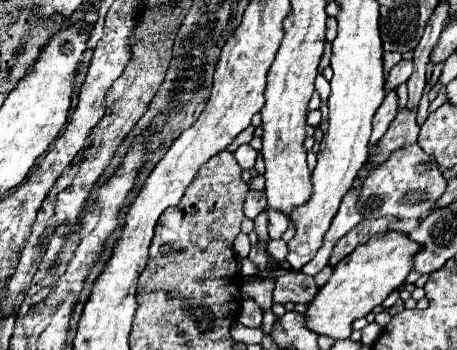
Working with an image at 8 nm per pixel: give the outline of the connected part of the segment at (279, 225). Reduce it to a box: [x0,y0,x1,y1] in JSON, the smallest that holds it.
[265,208,289,240]

